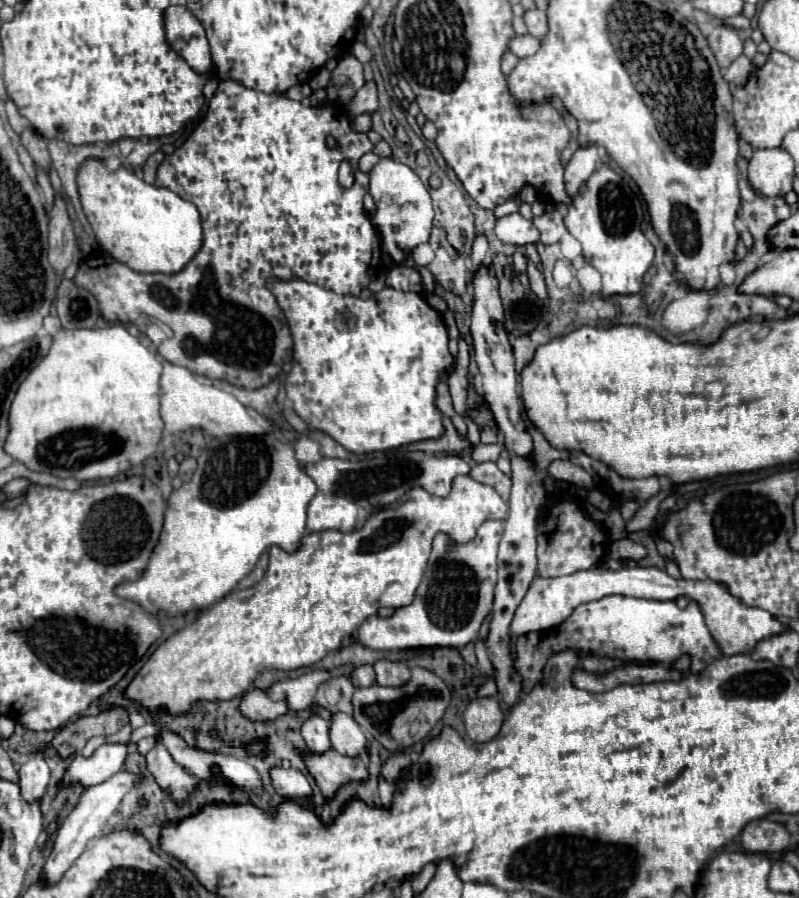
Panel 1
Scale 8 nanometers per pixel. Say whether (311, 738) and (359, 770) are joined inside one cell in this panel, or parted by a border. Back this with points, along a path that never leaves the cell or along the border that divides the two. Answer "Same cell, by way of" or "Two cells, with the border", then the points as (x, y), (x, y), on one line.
Two cells, with the border (309, 753), (314, 753), (315, 755), (322, 755), (324, 754), (324, 752), (329, 752), (332, 749)

